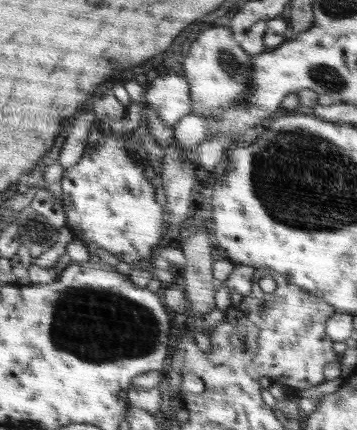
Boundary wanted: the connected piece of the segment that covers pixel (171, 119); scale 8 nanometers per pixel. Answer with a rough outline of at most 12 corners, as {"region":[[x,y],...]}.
{"region":[[183,73],[155,79],[145,105],[171,128],[191,113]]}

